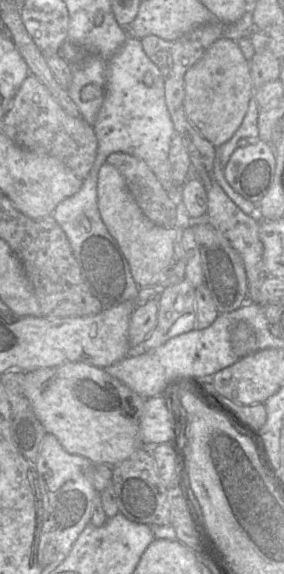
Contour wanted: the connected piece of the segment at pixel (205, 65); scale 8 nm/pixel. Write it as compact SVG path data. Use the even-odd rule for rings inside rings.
M223 36L217 39L187 70L184 84L187 119L205 139L219 148L233 137L241 125L254 91L250 65L238 43Z

